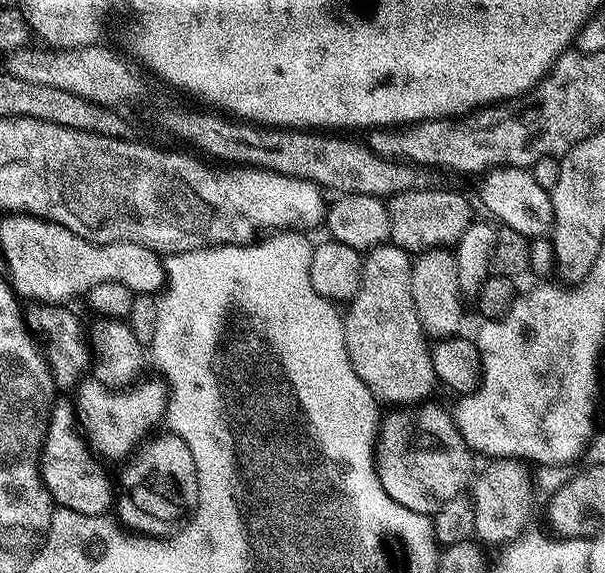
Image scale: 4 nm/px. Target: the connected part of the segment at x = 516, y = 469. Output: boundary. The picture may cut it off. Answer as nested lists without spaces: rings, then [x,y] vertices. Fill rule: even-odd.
[[[496,458],[476,473],[469,497],[475,506],[475,531],[480,539],[516,539],[524,533],[523,525],[531,518],[531,474],[528,463],[518,458]]]

